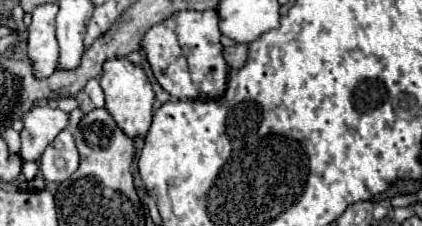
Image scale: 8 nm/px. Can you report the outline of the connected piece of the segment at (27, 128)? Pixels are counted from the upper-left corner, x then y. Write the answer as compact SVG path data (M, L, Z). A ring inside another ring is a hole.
M32 107L22 117L24 129L20 131L22 147L20 155L24 161L38 161L44 149L54 141L54 137L68 125L68 113L50 107Z

